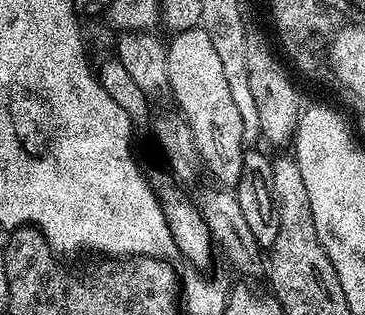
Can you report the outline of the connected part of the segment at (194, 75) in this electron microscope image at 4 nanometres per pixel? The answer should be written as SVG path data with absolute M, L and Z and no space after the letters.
M200 26L174 32L170 38L167 43L170 98L179 102L178 110L193 133L195 148L206 174L210 178L212 175L218 186L234 188L243 168L243 126L237 105L229 94L229 84L225 81L225 72L213 41Z

